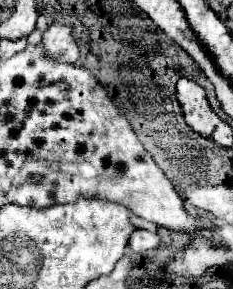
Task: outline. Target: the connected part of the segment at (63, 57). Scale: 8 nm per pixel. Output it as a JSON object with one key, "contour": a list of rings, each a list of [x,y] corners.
{"contour":[[[56,22],[42,34],[42,46],[48,56],[52,56],[58,62],[74,64],[78,60],[78,46],[72,36],[72,28]]]}

